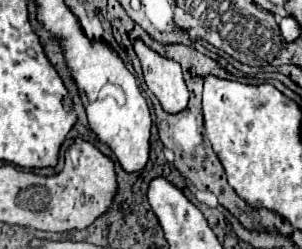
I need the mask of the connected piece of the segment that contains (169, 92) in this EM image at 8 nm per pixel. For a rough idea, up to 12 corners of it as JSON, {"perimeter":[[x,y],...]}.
{"perimeter":[[140,40],[134,50],[148,90],[168,114],[186,110],[182,66]]}

